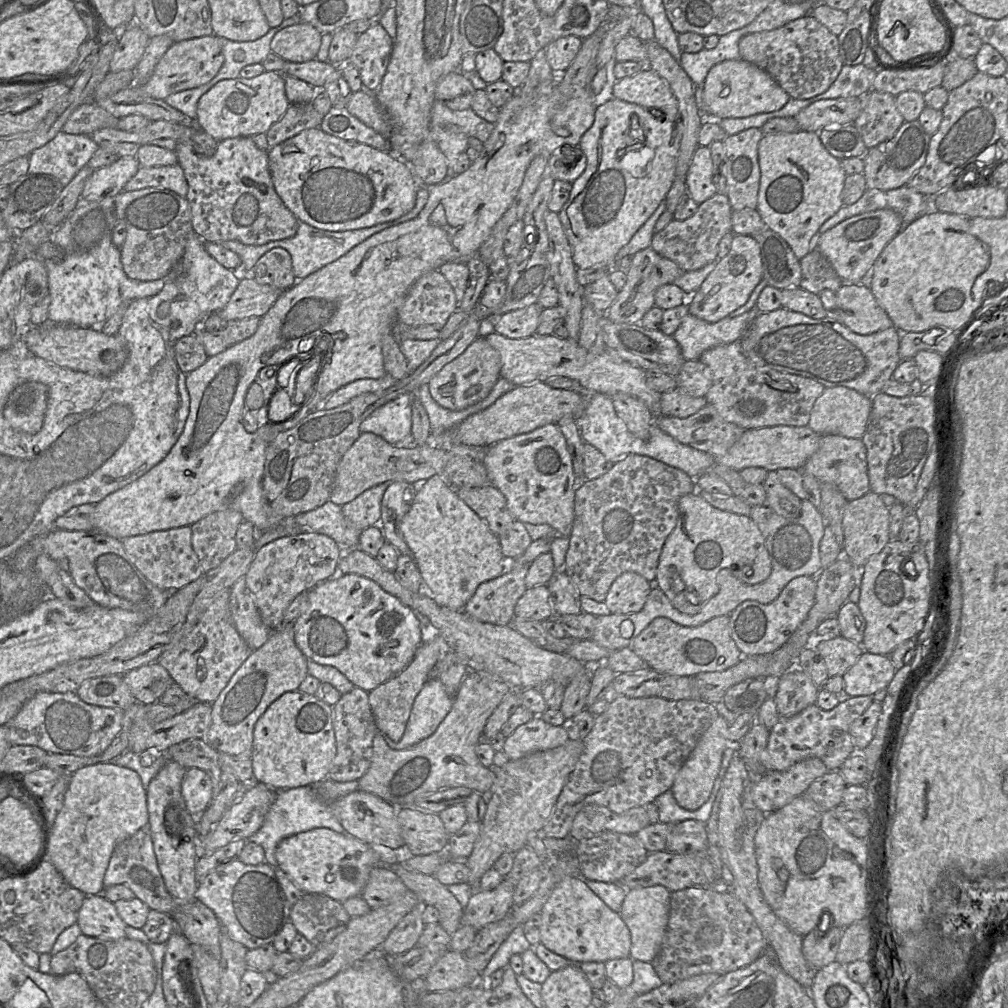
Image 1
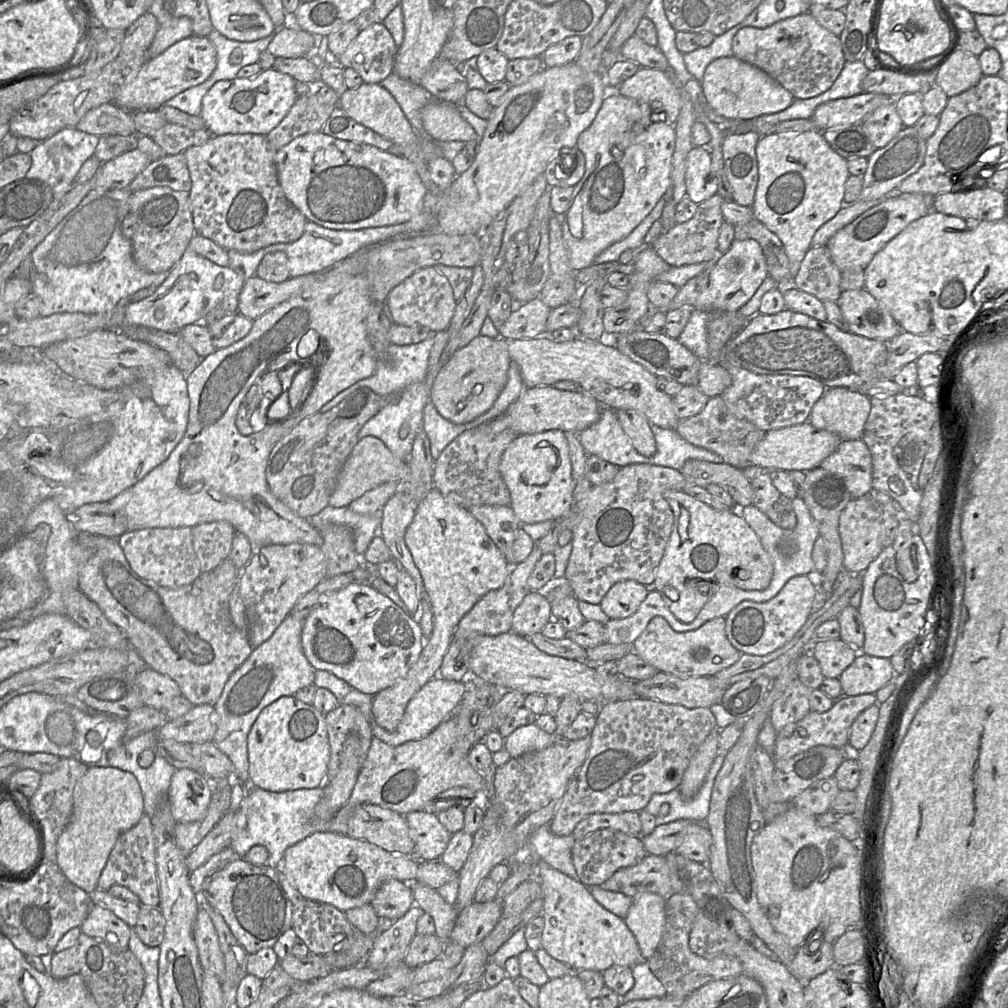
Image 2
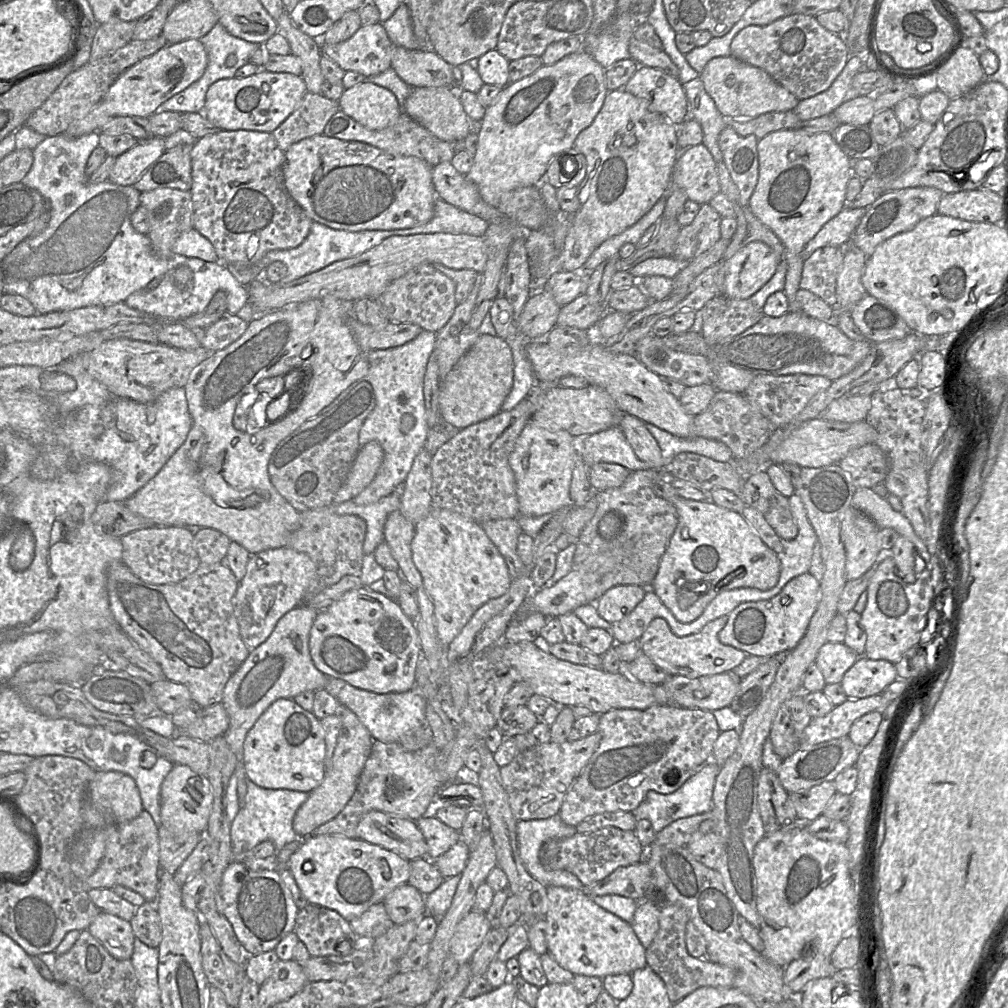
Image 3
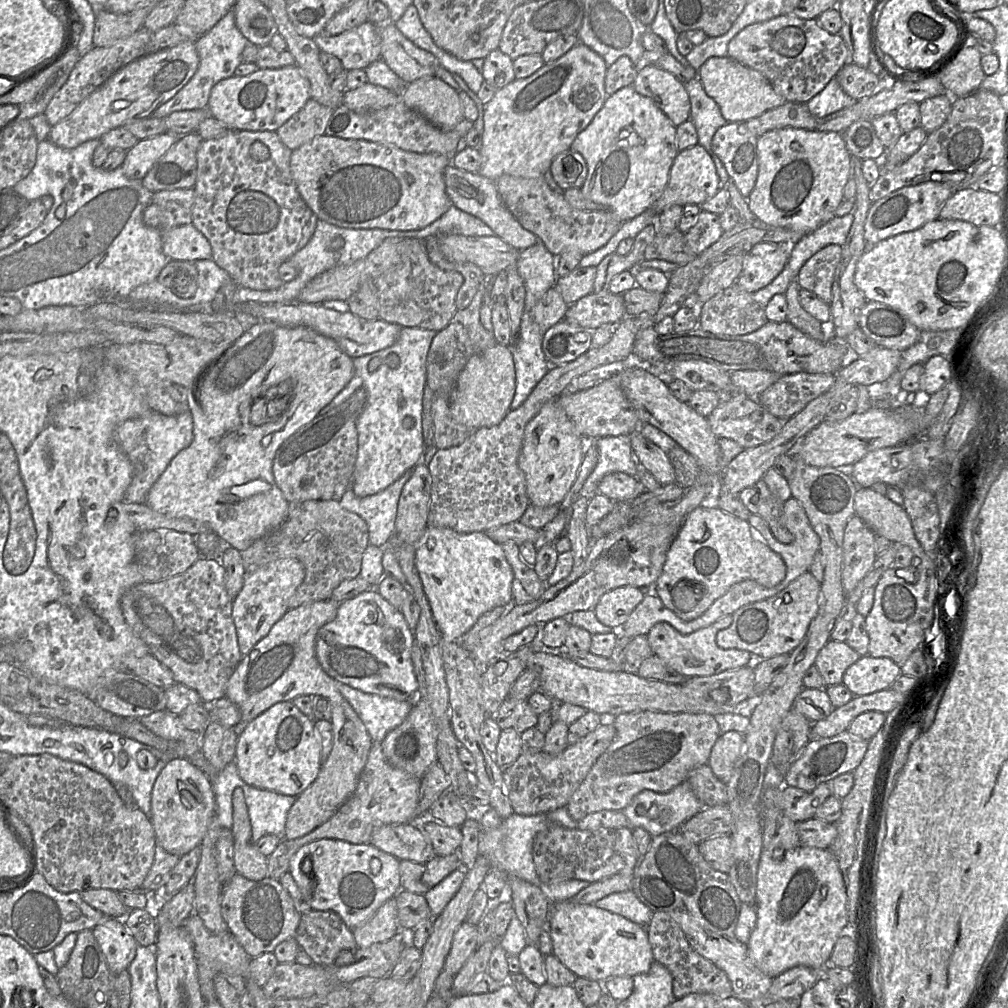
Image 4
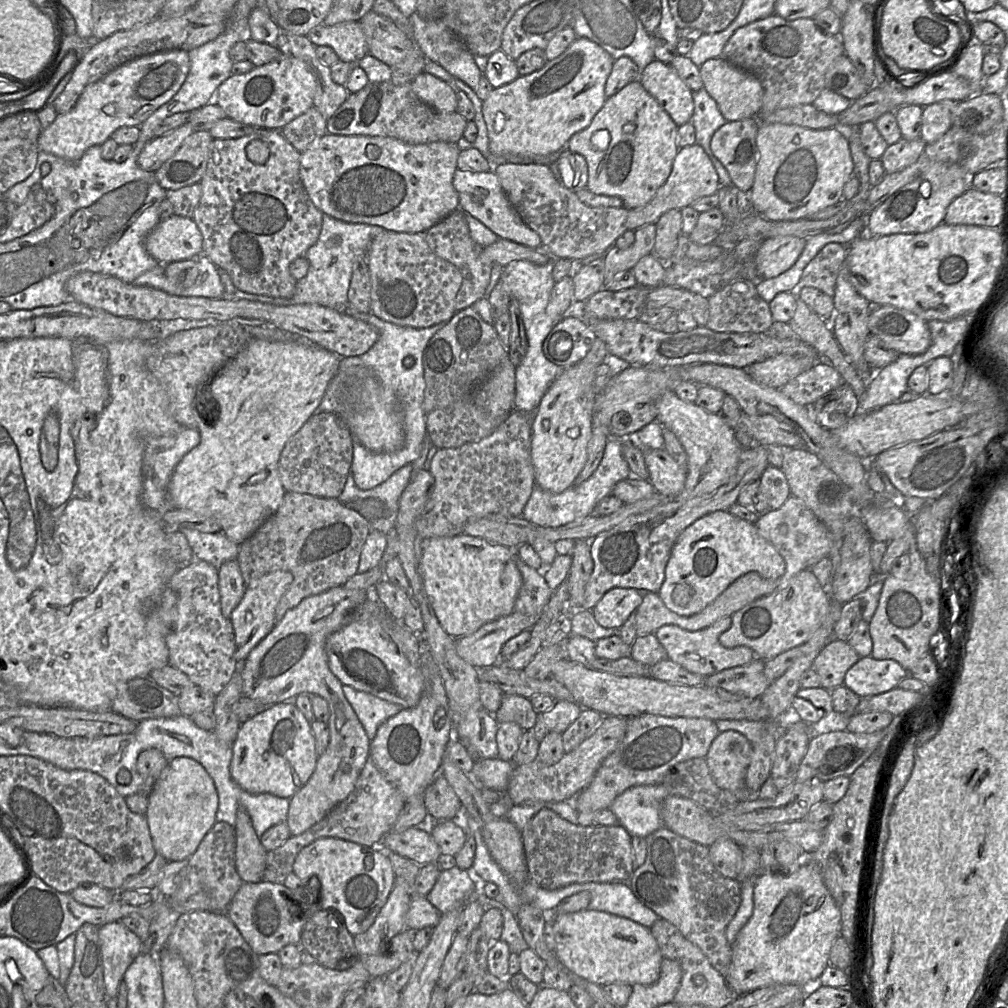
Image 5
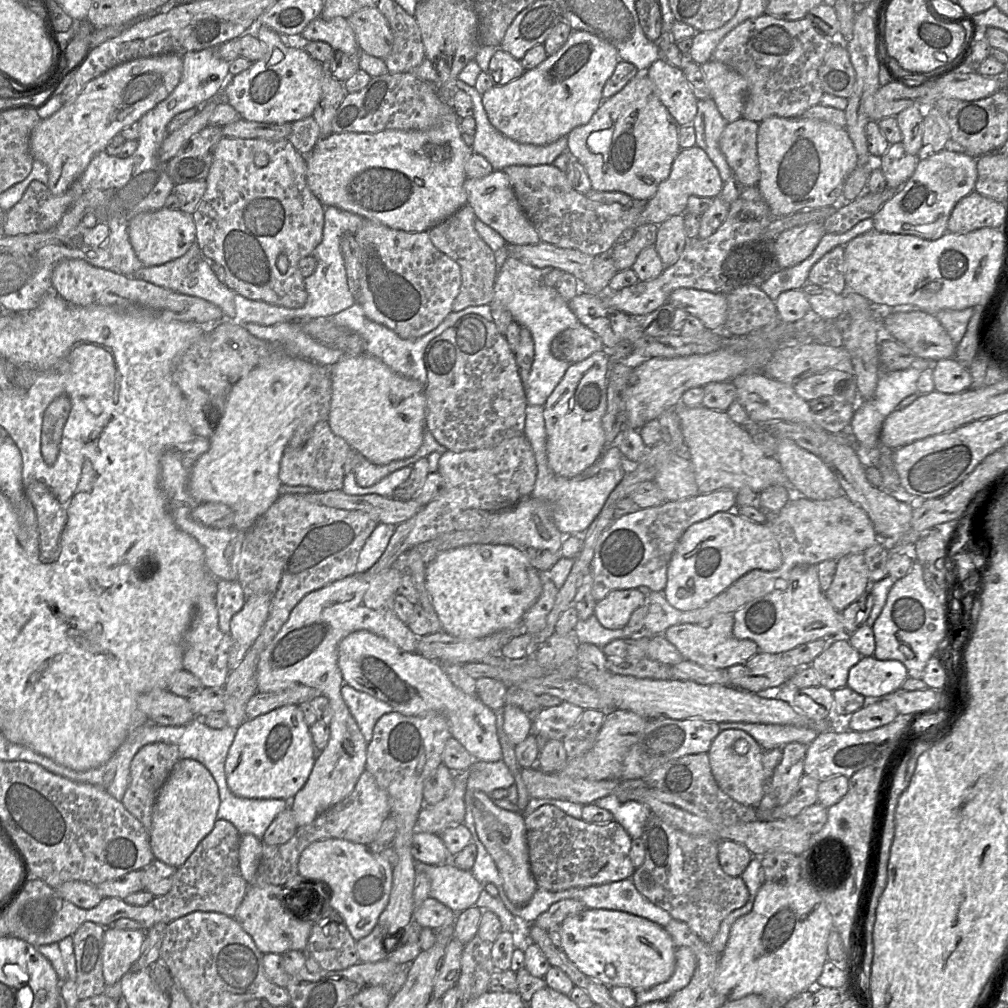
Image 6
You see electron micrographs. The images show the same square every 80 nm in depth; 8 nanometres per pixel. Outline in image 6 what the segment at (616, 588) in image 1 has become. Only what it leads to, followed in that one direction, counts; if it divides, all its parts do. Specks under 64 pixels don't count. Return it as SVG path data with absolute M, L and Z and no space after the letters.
M639 589L613 590L597 602L594 614L600 624L611 630L625 627L632 613L646 603L646 595Z

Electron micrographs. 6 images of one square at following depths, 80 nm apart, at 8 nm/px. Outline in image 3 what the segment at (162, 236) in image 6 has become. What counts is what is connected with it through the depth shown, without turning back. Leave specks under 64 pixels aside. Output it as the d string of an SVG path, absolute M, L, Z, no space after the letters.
M194 228L185 231L177 238L172 253L175 258L190 257L207 262L220 262L211 242Z

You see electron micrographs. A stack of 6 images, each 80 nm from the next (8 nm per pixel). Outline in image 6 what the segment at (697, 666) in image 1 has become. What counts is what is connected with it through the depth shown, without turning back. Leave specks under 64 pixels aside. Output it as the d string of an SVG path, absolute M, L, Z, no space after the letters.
M722 614L702 624L679 624L669 627L664 637L691 661L707 669L728 669L743 664L760 652L758 645L750 639L737 639L733 634L734 615Z

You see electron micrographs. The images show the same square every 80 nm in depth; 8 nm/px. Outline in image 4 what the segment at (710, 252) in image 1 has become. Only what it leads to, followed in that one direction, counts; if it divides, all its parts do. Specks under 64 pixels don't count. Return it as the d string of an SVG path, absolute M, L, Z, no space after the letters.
M701 210L696 224L684 234L684 239L691 251L699 255L714 244L723 232L720 216Z

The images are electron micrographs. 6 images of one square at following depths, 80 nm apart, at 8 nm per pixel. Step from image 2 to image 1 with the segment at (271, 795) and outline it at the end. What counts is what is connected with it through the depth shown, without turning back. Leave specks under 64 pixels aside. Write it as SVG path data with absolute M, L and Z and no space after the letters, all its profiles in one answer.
M326 779L317 784L277 791L275 801L267 812L262 826L246 840L246 843L262 846L265 851L265 863L277 867L275 851L283 839L318 828L342 833L342 826L331 812L330 804L353 791L358 791L358 781L333 782Z

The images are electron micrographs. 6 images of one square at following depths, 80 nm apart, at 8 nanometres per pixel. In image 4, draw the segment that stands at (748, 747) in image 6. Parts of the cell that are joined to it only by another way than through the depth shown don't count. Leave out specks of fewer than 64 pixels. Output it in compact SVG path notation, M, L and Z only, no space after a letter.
M728 731L718 737L711 749L708 766L724 784L730 779L734 765L742 755L743 743L742 734Z

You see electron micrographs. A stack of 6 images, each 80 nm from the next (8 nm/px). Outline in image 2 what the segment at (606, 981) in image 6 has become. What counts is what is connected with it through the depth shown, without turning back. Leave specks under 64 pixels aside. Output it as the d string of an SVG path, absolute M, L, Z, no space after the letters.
M542 859L535 863L535 877L542 888L543 909L541 916L544 927L541 935L542 948L555 958L567 964L572 970L596 970L603 972L611 966L632 967L642 961L636 938L624 920L602 907L591 895L589 887L579 879L573 879L561 871L552 868Z

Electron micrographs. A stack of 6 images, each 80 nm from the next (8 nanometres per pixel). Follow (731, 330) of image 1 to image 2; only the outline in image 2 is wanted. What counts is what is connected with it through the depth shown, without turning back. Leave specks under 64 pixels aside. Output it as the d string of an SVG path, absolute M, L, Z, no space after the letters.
M693 309L686 326L678 337L678 341L701 361L707 361L710 355L706 324L711 316L710 312Z

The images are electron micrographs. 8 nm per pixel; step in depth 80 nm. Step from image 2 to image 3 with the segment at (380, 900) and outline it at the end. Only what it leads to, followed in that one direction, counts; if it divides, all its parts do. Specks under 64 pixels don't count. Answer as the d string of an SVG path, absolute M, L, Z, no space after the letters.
M408 883L396 887L382 903L394 924L418 921L427 914L425 896Z

